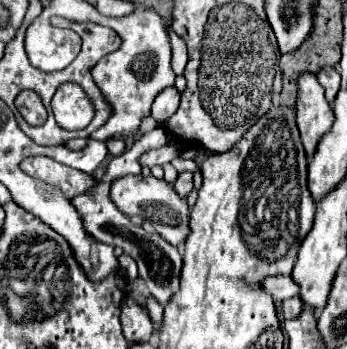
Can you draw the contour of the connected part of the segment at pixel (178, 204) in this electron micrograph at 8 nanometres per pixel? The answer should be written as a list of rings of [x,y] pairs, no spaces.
[[[126,175],[112,182],[110,187],[110,195],[112,201],[116,203],[116,207],[120,207],[120,211],[124,211],[126,215],[138,215],[144,221],[150,221],[152,227],[170,243],[170,245],[180,245],[186,241],[186,237],[190,235],[190,209],[186,199],[182,199],[174,187],[166,181],[166,179],[156,179],[152,175],[148,175],[148,179],[140,175]]]

